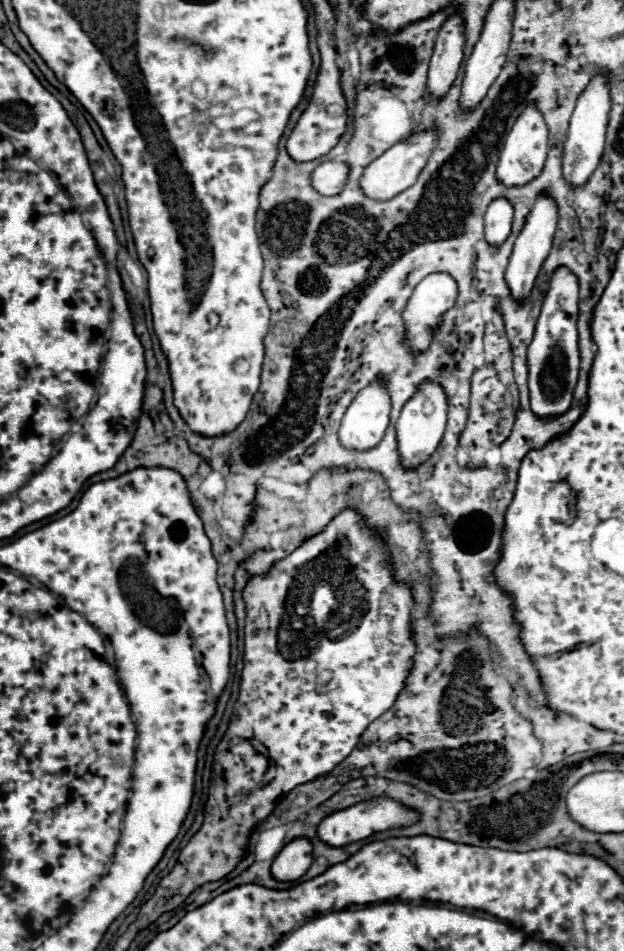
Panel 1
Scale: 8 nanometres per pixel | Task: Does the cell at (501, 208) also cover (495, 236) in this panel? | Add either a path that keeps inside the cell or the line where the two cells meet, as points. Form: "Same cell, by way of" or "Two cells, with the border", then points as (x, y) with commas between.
Same cell, by way of (503, 222)

